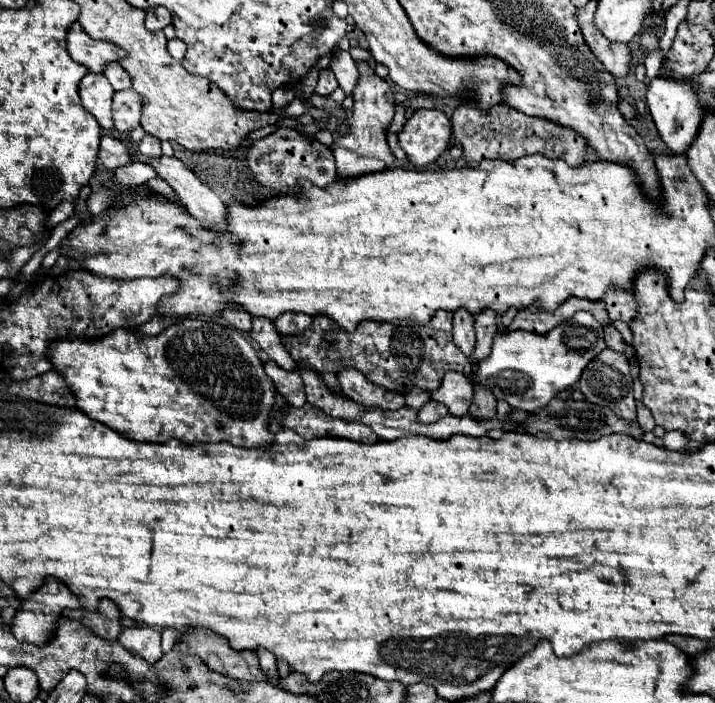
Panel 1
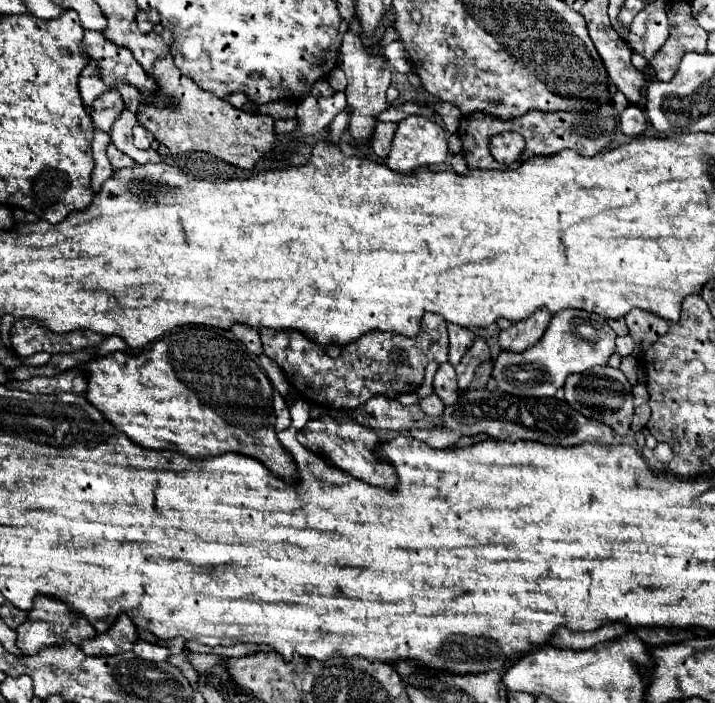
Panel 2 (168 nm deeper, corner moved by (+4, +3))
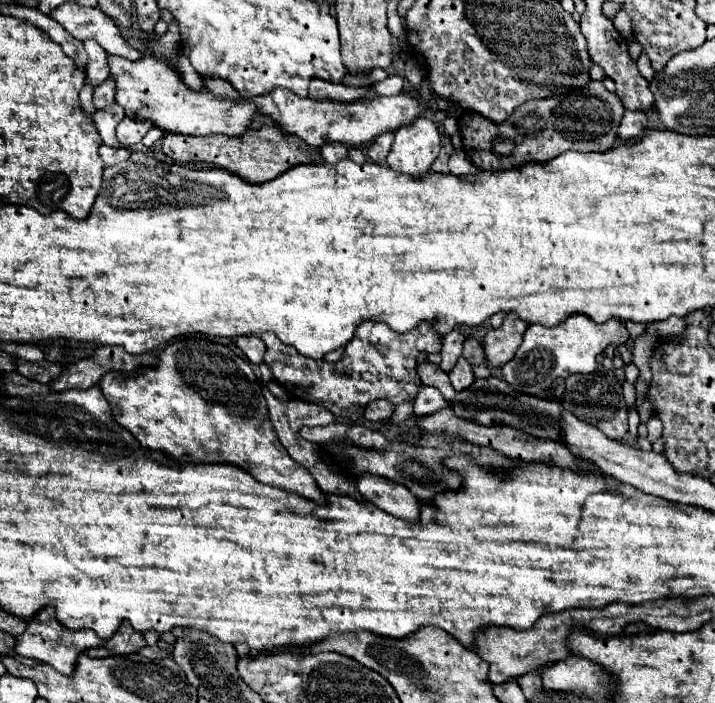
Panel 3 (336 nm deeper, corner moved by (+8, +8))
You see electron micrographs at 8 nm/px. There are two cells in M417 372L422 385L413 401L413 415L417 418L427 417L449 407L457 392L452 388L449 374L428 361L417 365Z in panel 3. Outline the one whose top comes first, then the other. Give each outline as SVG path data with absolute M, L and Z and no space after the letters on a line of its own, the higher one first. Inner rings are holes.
M424 361L424 363L417 365L417 372L422 385L438 389L448 402L451 402L455 398L457 391L452 388L449 374L442 371L439 365L433 365L428 361Z
M426 385L420 386L413 402L413 415L417 418L427 417L427 415L432 415L440 409L449 407L449 402L444 399L438 389Z

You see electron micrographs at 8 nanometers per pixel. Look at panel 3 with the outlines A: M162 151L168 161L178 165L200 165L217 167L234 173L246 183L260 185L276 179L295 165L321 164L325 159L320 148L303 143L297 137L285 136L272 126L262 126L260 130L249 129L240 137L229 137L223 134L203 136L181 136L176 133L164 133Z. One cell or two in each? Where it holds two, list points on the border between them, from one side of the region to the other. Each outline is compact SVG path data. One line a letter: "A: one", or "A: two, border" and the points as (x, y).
A: one

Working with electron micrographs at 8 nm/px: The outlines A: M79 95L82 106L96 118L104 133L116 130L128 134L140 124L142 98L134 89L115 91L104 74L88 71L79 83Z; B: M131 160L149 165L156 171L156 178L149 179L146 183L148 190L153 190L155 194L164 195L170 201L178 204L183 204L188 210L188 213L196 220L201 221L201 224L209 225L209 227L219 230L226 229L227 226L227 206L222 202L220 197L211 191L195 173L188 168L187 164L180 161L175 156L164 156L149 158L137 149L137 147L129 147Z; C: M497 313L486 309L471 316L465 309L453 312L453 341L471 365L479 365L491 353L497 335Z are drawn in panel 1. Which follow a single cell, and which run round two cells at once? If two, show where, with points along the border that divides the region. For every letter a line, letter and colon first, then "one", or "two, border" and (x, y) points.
A: two, border (115, 91), (110, 105), (111, 121), (114, 129)
B: two, border (156, 176), (159, 176), (167, 184), (181, 203)
C: two, border (475, 316), (475, 345), (469, 357)

